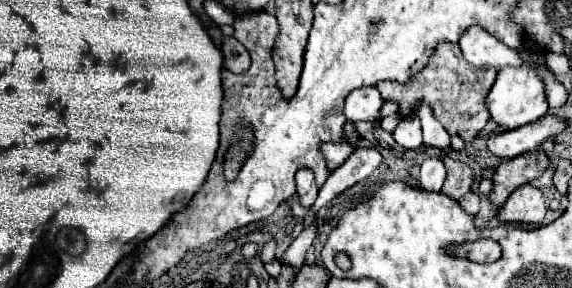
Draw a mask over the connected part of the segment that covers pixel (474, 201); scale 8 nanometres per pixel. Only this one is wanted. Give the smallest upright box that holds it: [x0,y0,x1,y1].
[458,193,480,215]

